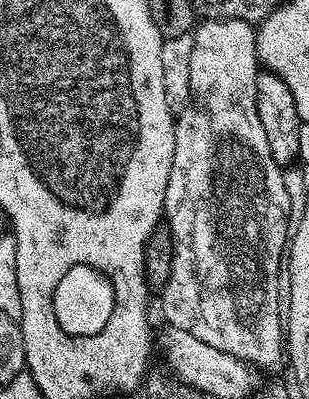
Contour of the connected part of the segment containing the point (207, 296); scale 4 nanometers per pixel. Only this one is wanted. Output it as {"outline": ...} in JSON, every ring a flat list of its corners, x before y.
{"outline":[[206,20,197,23,192,37,194,51,190,57,190,98,188,106,175,117,176,133,174,134,174,162,170,166,170,182,166,186,163,219,172,231,173,269,170,278,162,290,164,296,164,316,171,327,186,330,194,334,206,346,234,354,246,362,256,365,261,370,272,368,286,356,286,332,282,327,282,261,286,256,286,245,290,240,288,228,288,209,291,206,290,195,283,182,284,173,281,165,274,162,270,154,270,142,266,142,266,130,262,130,262,118,258,118,256,105,256,73,258,57,256,55,257,29,245,20]]}

